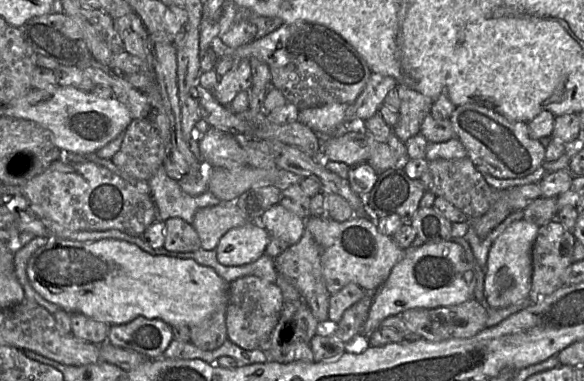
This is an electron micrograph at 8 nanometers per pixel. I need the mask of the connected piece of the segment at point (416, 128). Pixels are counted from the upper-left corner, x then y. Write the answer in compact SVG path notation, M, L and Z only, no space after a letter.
M398 84L396 89L401 105L393 132L406 143L411 137L420 134L423 120L431 115L433 100L405 85Z

